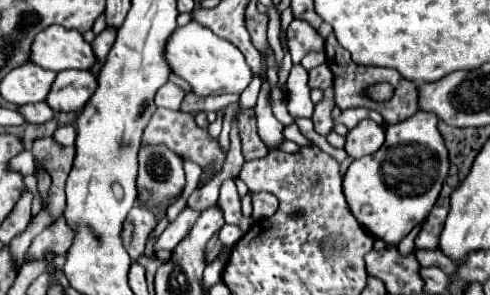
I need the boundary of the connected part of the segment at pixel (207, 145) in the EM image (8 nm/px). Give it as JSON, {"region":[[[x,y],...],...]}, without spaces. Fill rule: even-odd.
{"region":[[[158,108],[152,114],[152,118],[150,118],[150,122],[148,122],[146,130],[144,130],[144,140],[142,142],[146,142],[146,144],[166,144],[170,150],[182,154],[184,158],[192,158],[202,168],[214,166],[214,172],[218,172],[222,168],[222,162],[226,158],[226,154],[222,152],[218,140],[210,138],[206,130],[198,128],[190,114],[176,112],[176,110],[166,110],[166,108]]]}

